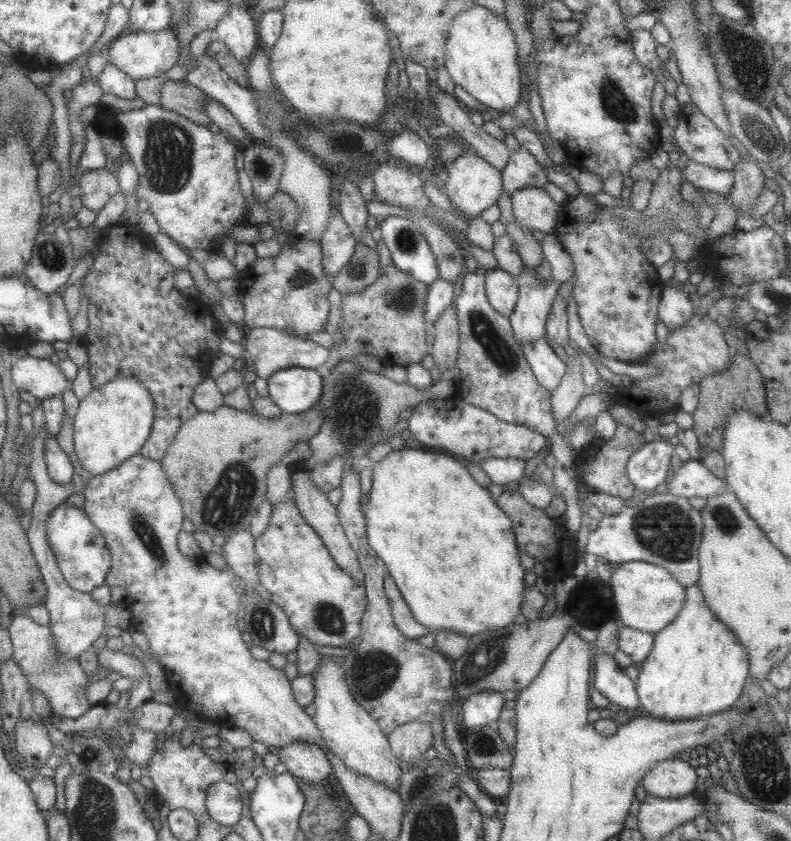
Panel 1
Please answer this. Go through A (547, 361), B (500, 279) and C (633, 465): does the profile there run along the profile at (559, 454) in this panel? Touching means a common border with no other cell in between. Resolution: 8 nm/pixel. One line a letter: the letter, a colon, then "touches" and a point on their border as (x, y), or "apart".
A: touches (532, 371)
B: touches (488, 301)
C: apart

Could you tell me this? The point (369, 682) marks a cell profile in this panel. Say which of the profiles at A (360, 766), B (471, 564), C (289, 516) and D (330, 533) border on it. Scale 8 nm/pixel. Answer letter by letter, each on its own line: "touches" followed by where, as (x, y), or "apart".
A: touches (359, 703)
B: touches (370, 547)
C: touches (362, 614)
D: touches (349, 545)

